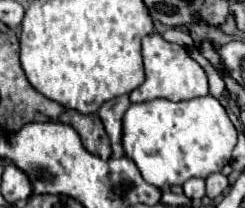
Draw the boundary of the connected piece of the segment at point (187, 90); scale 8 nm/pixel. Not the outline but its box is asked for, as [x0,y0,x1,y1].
[130,32,208,102]

